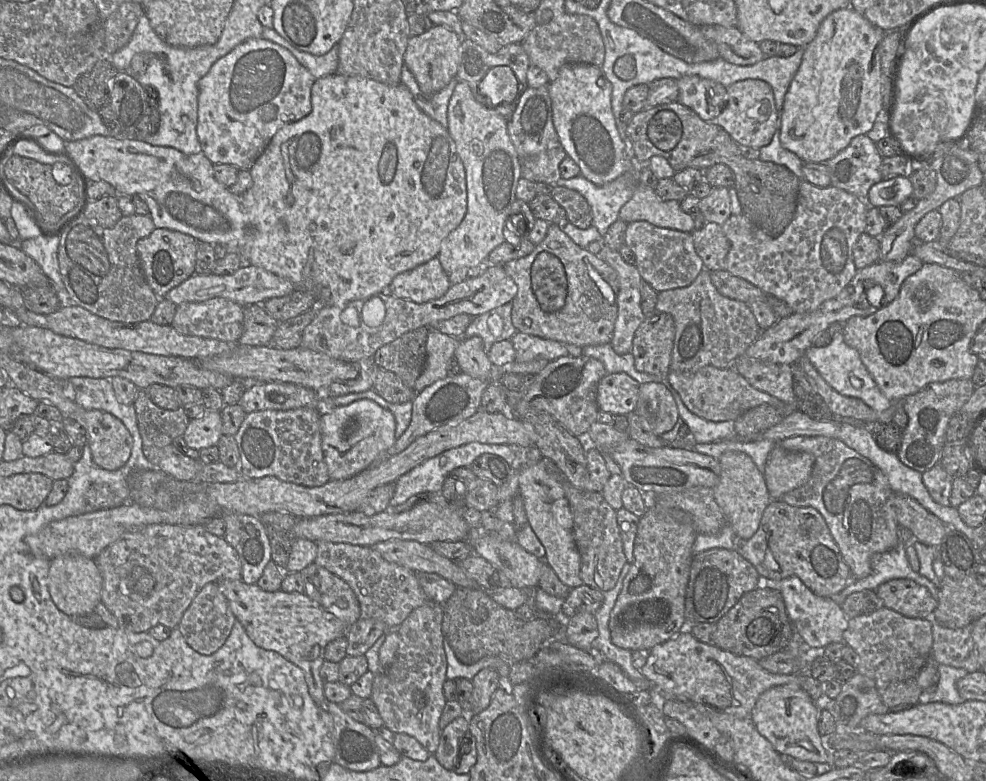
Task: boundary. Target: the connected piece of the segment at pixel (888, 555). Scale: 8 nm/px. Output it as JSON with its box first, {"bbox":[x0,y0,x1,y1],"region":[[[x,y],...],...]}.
{"bbox":[835,540,938,607],"region":[[[900,540],[898,545],[890,551],[878,553],[871,558],[871,573],[862,579],[854,579],[851,573],[849,585],[835,598],[842,607],[844,600],[852,593],[863,590],[875,590],[882,583],[893,579],[910,579],[924,586],[938,601],[938,585],[912,570],[906,555],[906,544]]]}

